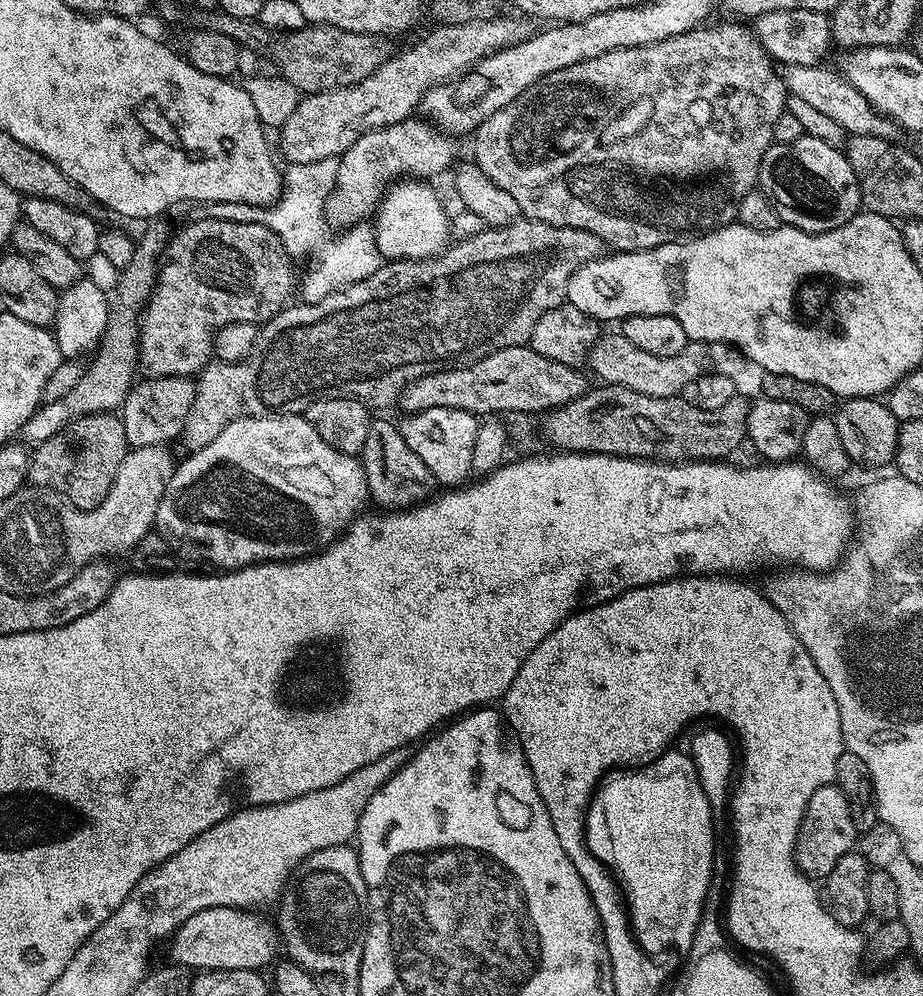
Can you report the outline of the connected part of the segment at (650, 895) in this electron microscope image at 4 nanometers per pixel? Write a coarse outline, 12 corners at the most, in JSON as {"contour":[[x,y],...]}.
{"contour":[[687,751],[609,772],[586,813],[649,954],[690,948],[714,813]]}

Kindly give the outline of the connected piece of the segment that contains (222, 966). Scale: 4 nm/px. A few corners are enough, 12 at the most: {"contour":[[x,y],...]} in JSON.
{"contour":[[198,910],[171,941],[200,972],[260,970],[278,932],[259,911]]}

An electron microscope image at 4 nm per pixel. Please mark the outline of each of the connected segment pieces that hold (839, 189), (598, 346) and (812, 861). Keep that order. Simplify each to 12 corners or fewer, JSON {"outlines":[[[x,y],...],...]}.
{"outlines":[[[808,134],[773,144],[761,175],[793,205],[844,224],[860,179],[841,149]],[[619,334],[587,361],[604,384],[679,397],[709,370],[736,374],[726,344],[697,343],[662,358]],[[835,782],[814,790],[796,835],[796,867],[809,878],[858,844]]]}

